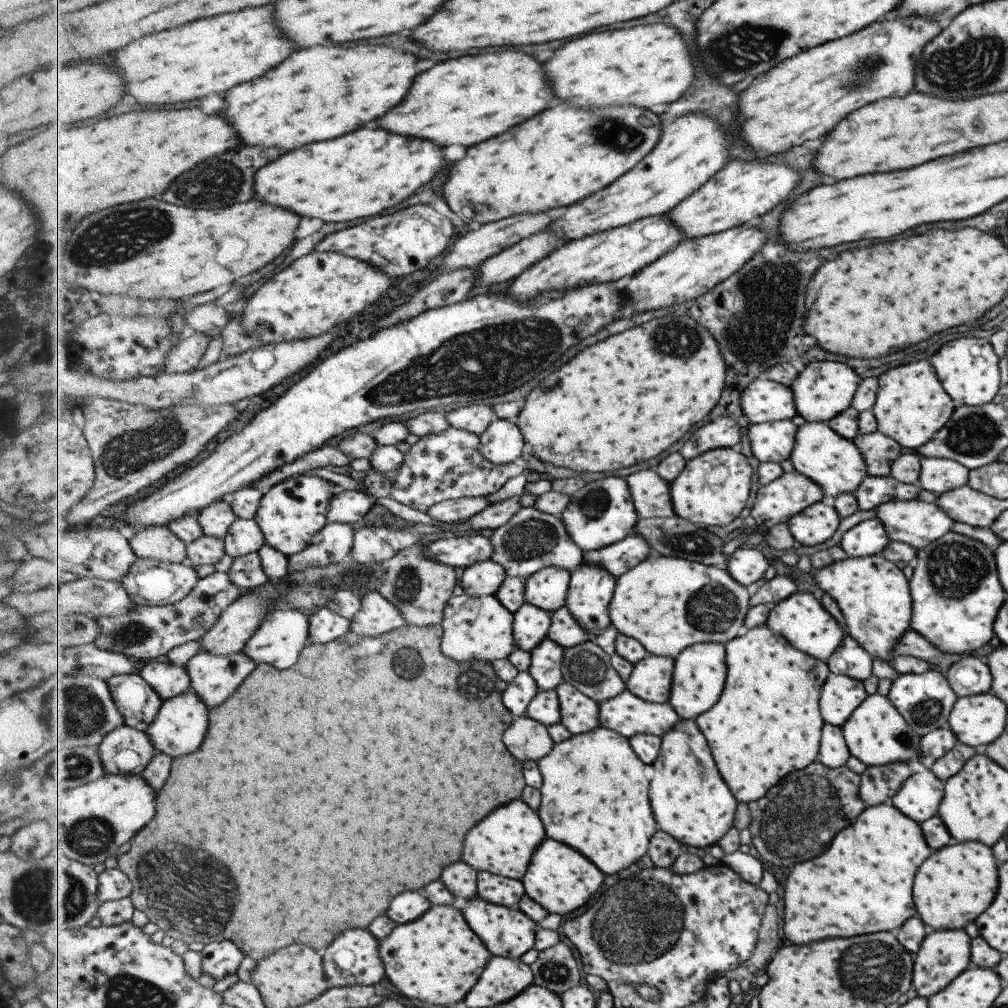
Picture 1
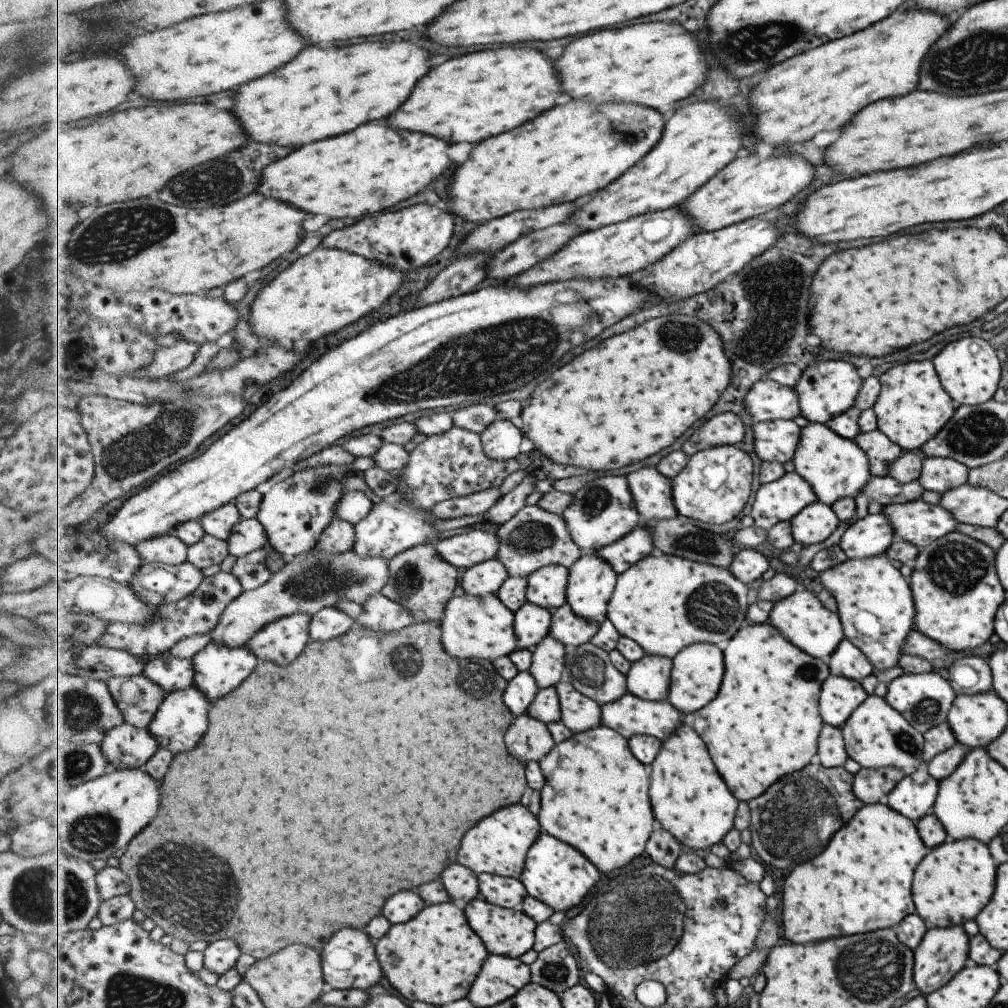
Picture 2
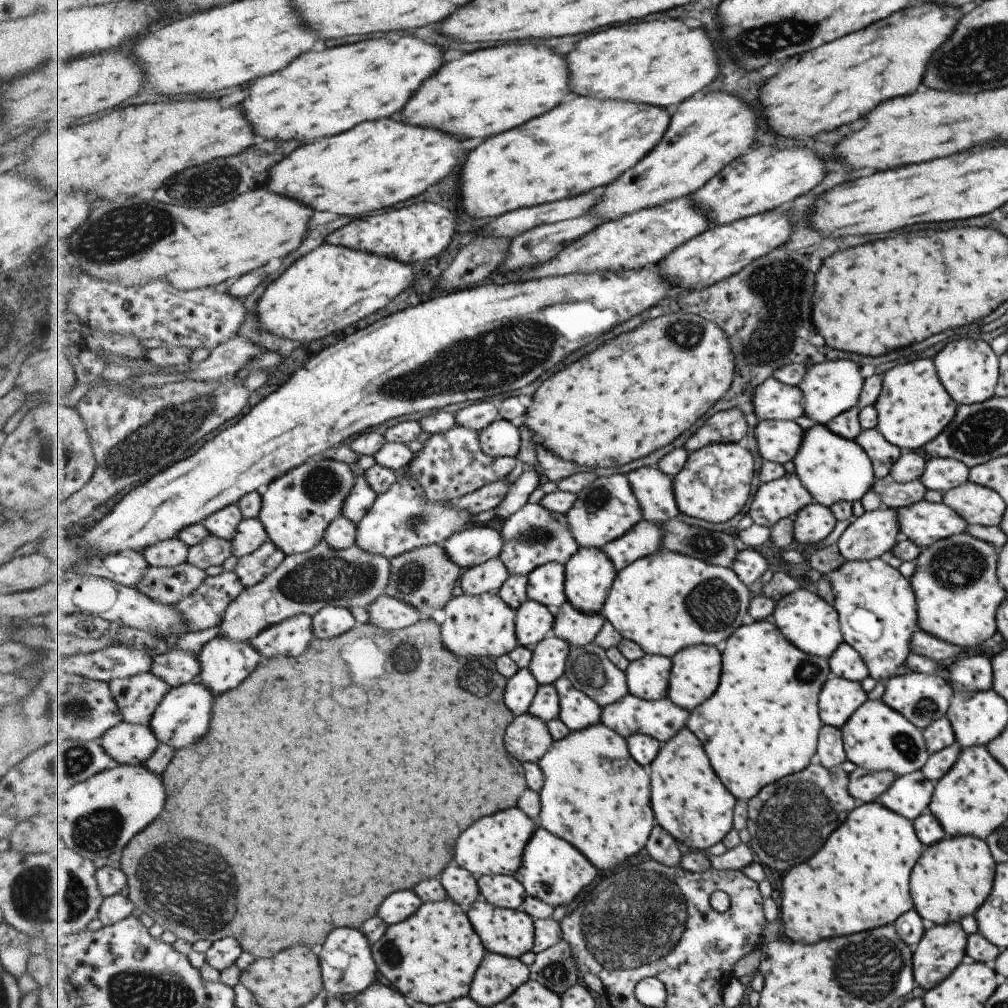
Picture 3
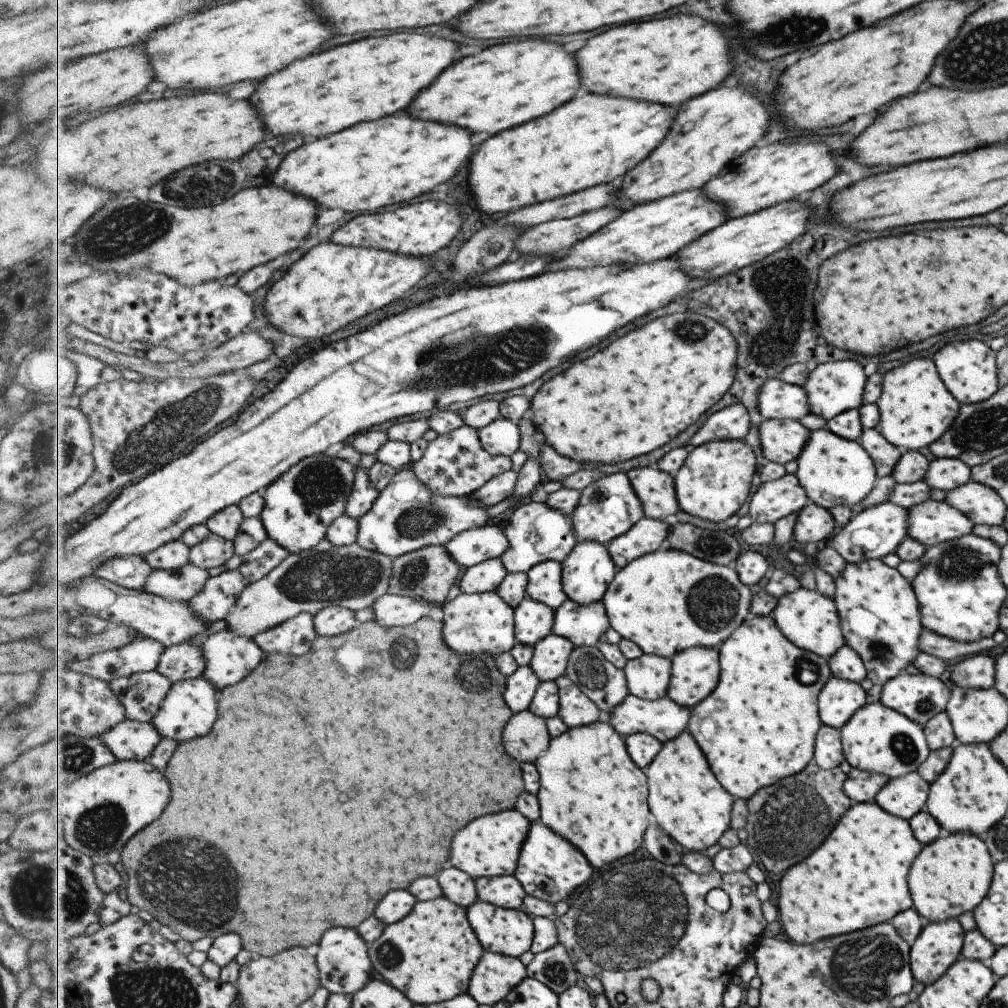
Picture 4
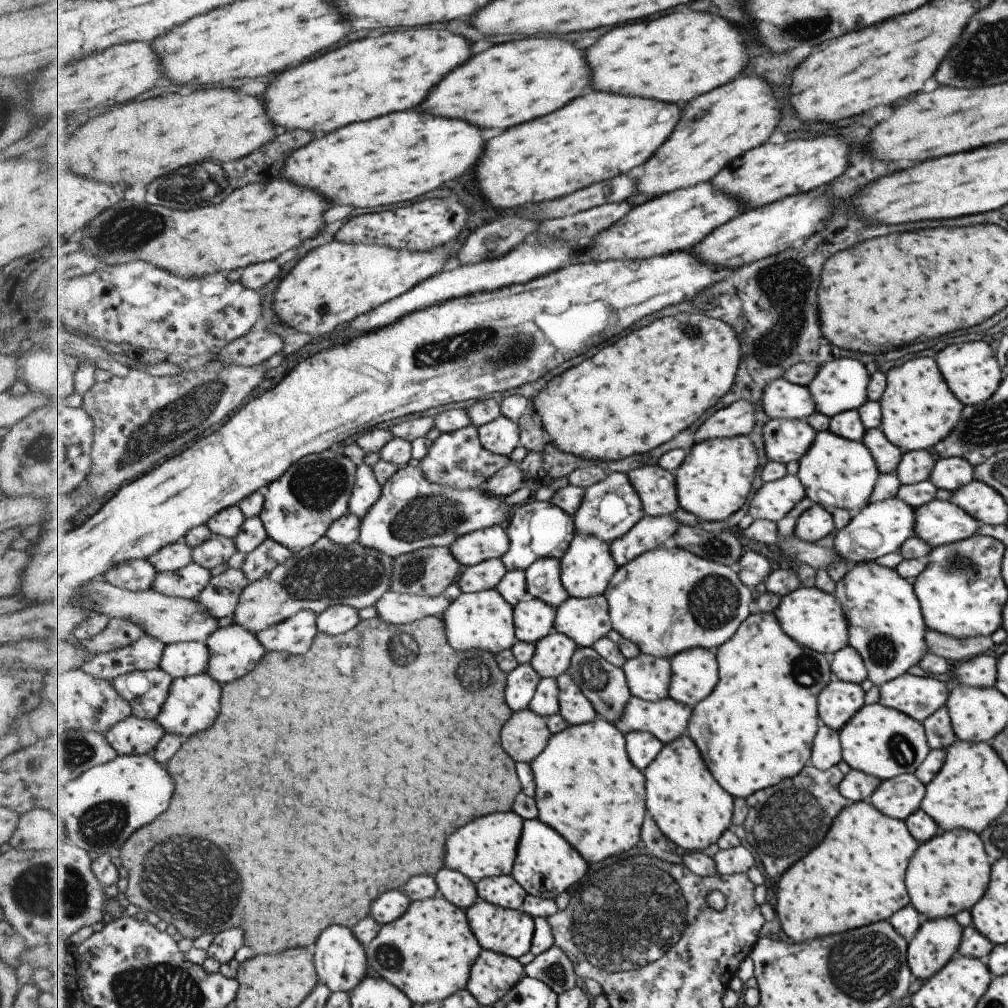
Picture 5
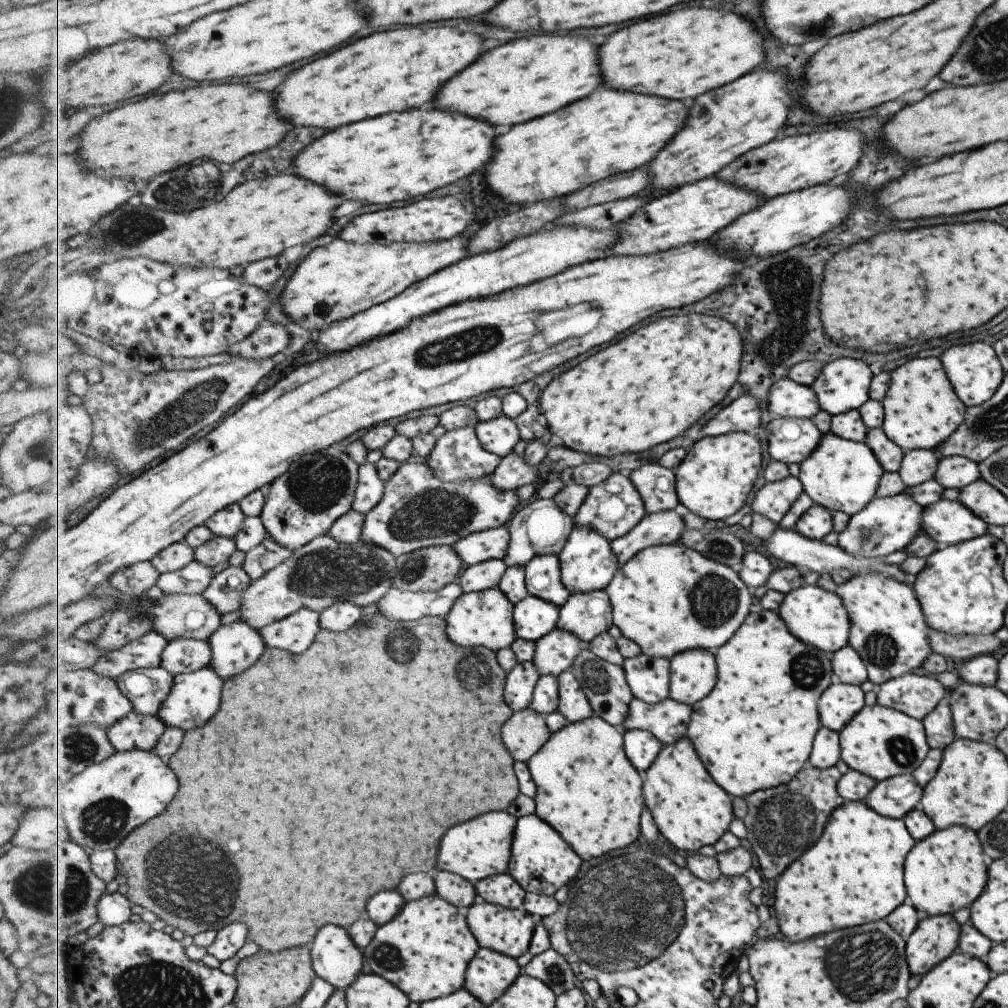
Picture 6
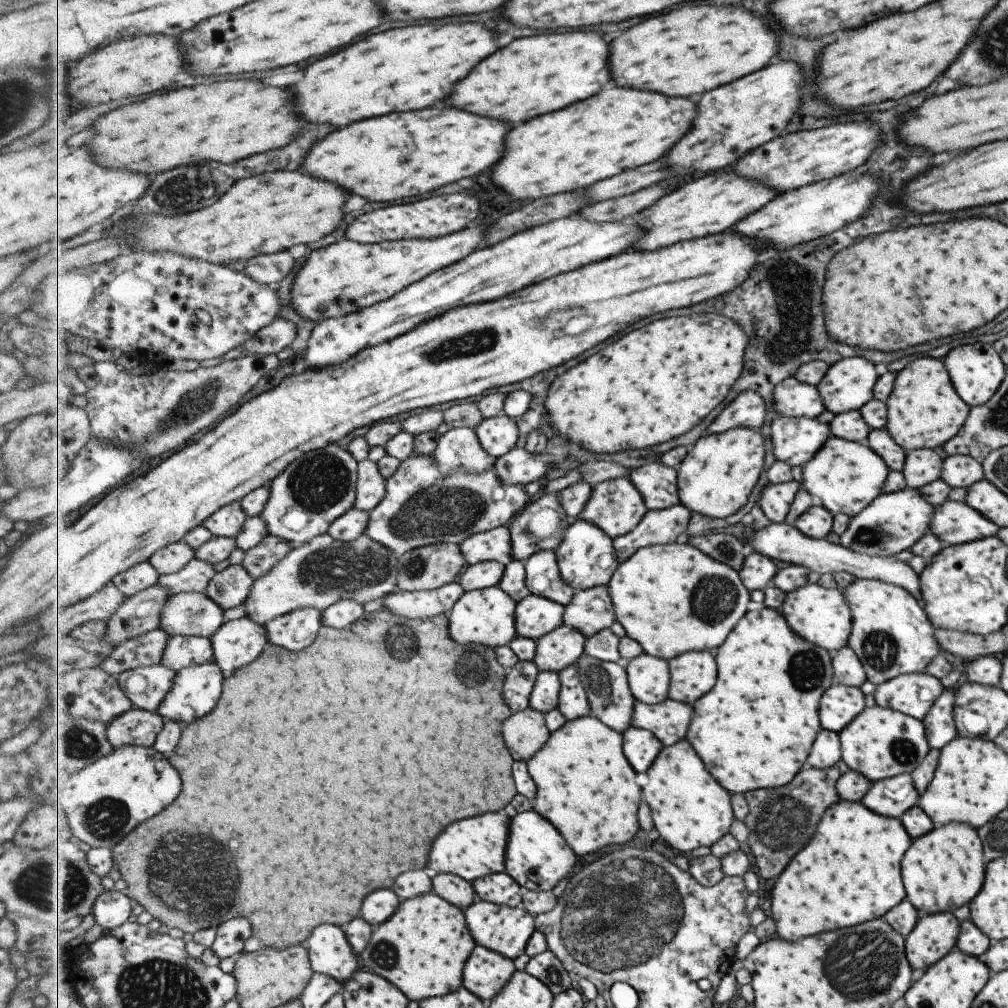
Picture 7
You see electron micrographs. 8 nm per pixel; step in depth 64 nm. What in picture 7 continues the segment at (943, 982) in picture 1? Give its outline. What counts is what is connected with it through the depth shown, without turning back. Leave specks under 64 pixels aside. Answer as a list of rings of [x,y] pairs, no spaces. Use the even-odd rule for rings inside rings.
[[[950,912],[928,914],[918,918],[911,932],[904,938],[904,953],[912,970],[920,968],[925,972],[927,967],[935,964],[956,946],[960,926]]]

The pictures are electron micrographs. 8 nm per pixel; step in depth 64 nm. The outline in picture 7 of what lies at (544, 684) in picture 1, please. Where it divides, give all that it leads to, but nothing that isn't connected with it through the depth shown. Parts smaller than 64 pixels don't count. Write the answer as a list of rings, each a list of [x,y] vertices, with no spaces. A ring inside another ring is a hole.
[[[563,624],[537,641],[535,664],[540,671],[565,671],[586,652],[587,641],[582,632]]]

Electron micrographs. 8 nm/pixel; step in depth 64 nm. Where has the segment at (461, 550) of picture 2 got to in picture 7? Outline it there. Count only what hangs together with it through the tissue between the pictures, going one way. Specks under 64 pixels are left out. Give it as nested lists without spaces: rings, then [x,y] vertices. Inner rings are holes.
[[[509,526],[494,528],[490,531],[474,534],[459,546],[466,556],[467,565],[476,565],[487,561],[499,561],[507,566],[514,560],[512,532]]]

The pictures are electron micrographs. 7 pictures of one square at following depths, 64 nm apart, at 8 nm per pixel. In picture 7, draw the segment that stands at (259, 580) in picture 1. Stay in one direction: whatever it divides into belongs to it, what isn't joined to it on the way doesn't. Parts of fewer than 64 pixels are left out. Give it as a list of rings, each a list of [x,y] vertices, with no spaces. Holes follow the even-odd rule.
[[[269,534],[261,544],[246,553],[241,564],[248,569],[256,581],[273,570],[293,549],[286,540]]]

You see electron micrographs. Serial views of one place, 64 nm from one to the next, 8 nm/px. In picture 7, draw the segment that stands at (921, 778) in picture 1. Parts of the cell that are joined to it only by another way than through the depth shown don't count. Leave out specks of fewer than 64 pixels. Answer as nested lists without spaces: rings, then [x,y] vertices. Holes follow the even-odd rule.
[[[901,773],[873,782],[860,803],[866,805],[871,812],[898,819],[916,804],[918,796],[910,773]]]

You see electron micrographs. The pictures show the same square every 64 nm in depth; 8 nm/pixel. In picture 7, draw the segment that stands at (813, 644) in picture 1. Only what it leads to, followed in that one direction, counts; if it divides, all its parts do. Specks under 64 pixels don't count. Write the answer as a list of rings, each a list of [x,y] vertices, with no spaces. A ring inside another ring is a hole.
[[[817,582],[808,584],[788,593],[781,612],[786,616],[791,628],[805,640],[831,652],[846,646],[850,633],[851,615],[840,589],[828,589]]]

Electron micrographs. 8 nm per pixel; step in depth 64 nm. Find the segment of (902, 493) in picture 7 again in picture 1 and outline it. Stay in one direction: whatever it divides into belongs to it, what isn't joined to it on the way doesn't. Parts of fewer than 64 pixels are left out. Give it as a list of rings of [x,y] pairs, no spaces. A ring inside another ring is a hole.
[[[873,517],[847,530],[838,545],[847,557],[864,557],[879,554],[889,541],[883,525]]]

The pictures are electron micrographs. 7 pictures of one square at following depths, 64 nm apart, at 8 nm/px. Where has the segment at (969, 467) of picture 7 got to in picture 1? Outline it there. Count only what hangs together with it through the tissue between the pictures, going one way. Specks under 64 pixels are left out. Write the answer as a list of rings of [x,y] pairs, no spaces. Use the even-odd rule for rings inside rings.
[[[922,457],[917,486],[939,496],[967,485],[968,468],[951,459]]]

